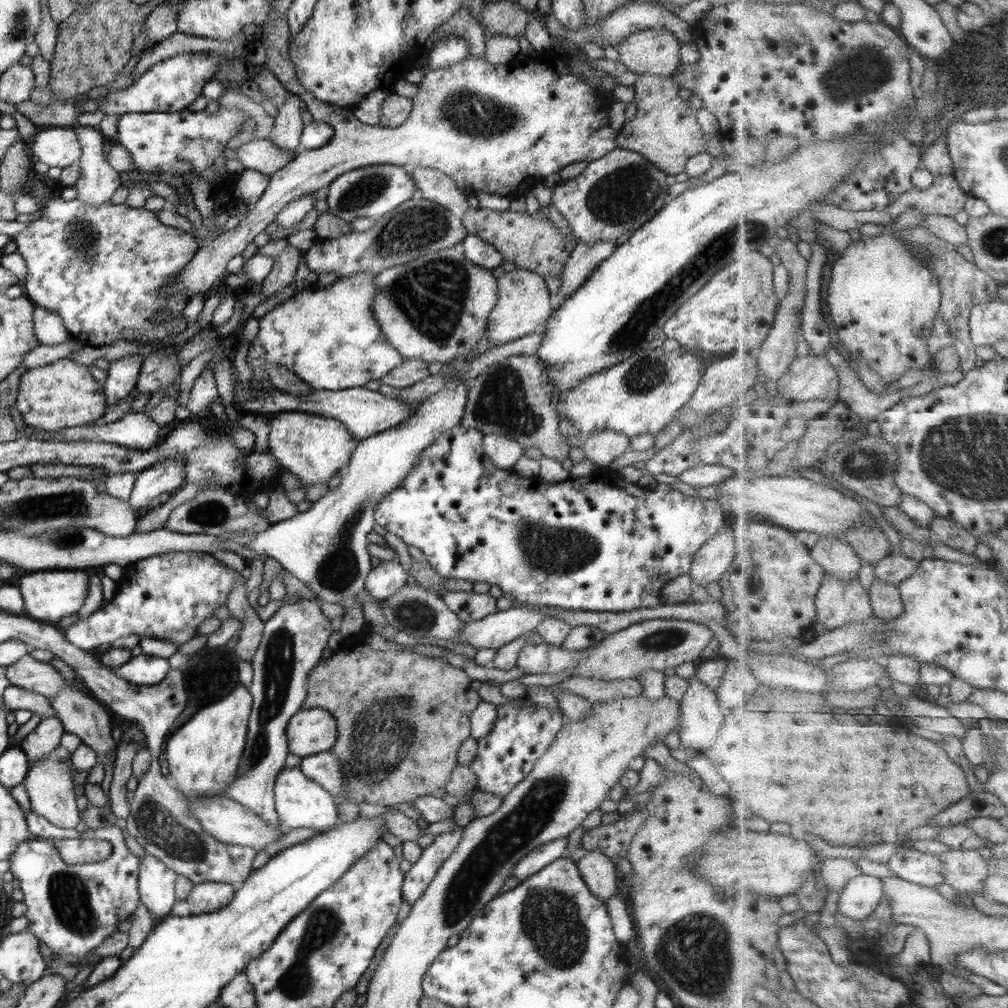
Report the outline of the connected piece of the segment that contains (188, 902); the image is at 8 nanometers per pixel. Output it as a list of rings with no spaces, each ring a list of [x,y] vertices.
[[[219,882],[196,883],[184,901],[189,914],[210,913],[224,908],[234,898],[237,887]]]

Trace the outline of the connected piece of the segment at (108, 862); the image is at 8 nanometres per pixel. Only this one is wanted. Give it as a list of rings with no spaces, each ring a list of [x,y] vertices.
[[[34,810],[25,814],[26,824],[30,830],[30,837],[26,841],[18,844],[16,851],[10,855],[10,872],[18,878],[20,890],[22,890],[26,904],[24,916],[28,918],[28,927],[31,934],[38,941],[42,941],[50,950],[55,958],[64,957],[68,954],[72,956],[88,956],[94,948],[98,948],[113,933],[118,931],[118,923],[124,920],[130,921],[130,916],[136,912],[139,896],[139,870],[140,857],[135,856],[126,846],[125,838],[119,824],[104,826],[102,828],[88,828],[85,832],[78,835],[81,839],[102,839],[112,845],[112,853],[108,858],[94,862],[92,864],[66,864],[58,850],[56,850],[56,840],[75,838],[75,829],[65,829],[49,820],[44,816],[36,814]]]

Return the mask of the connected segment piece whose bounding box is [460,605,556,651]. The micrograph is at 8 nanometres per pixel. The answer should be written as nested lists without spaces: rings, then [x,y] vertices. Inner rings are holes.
[[[513,605],[507,610],[496,610],[481,619],[470,621],[460,631],[460,642],[476,650],[500,649],[518,637],[536,630],[542,620],[556,618],[548,612],[528,610]]]

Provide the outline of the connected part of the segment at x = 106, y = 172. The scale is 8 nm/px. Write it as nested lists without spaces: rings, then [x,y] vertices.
[[[75,125],[74,130],[76,132],[76,138],[82,146],[82,155],[78,159],[77,164],[79,165],[81,176],[74,186],[78,192],[77,200],[90,204],[91,206],[99,206],[100,204],[108,204],[116,190],[123,186],[120,174],[110,166],[110,163],[104,156],[104,144],[109,141],[99,131],[98,127],[91,127],[85,125]]]

